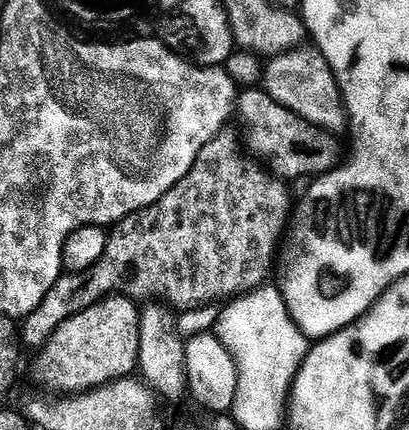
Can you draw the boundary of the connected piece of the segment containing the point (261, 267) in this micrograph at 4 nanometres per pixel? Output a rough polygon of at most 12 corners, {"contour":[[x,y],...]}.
{"contour":[[226,127],[23,318],[105,297],[203,309],[259,289],[287,184]]}

